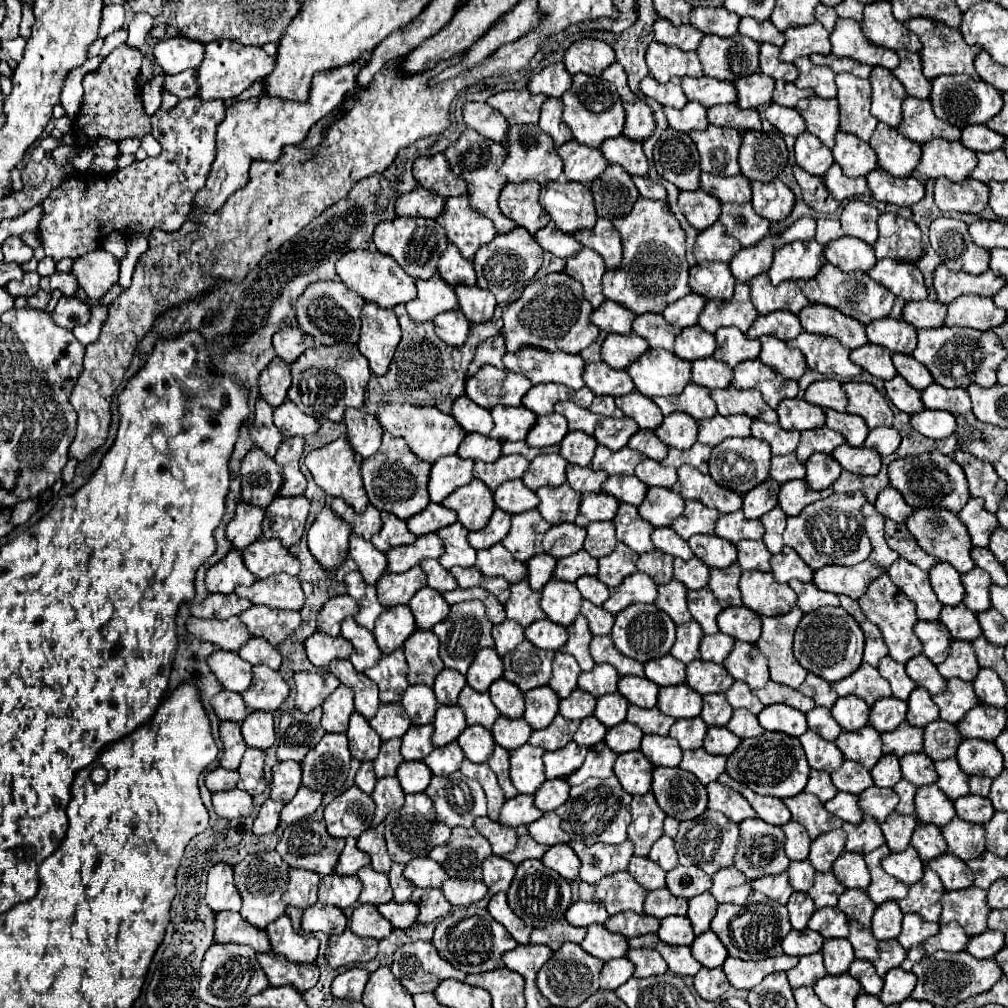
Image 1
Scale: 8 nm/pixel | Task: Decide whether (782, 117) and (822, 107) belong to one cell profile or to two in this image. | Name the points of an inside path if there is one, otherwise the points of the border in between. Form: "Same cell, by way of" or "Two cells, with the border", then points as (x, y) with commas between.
Two cells, with the border (794, 108), (803, 117), (803, 120), (805, 120), (806, 131)

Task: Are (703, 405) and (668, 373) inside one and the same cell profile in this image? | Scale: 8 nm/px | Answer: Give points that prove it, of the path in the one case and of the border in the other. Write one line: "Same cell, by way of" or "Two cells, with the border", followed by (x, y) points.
Two cells, with the border (653, 399), (657, 396), (665, 397), (681, 394), (685, 386), (692, 381)

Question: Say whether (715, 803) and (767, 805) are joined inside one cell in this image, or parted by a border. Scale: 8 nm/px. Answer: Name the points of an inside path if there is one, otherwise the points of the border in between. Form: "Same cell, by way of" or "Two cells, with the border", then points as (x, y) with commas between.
Two cells, with the border (718, 781), (721, 784), (730, 786), (733, 790), (737, 790), (737, 792), (741, 792), (757, 813), (757, 817)

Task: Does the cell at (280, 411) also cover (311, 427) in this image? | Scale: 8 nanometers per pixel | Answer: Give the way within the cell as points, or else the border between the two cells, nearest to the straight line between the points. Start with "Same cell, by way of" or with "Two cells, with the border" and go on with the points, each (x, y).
Same cell, by way of (292, 422)

